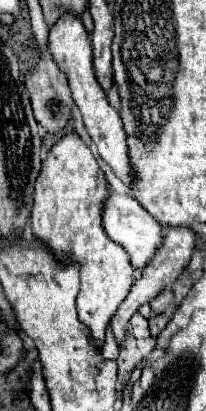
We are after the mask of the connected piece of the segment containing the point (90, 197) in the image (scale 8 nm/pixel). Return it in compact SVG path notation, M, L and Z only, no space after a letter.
M77 132L61 136L41 164L41 172L33 192L33 234L55 250L57 258L75 260L81 264L81 290L77 296L77 312L83 324L93 332L95 344L101 348L105 326L117 312L119 304L131 290L133 266L127 250L115 244L103 228L103 208L111 194L105 172L99 168L91 148Z

